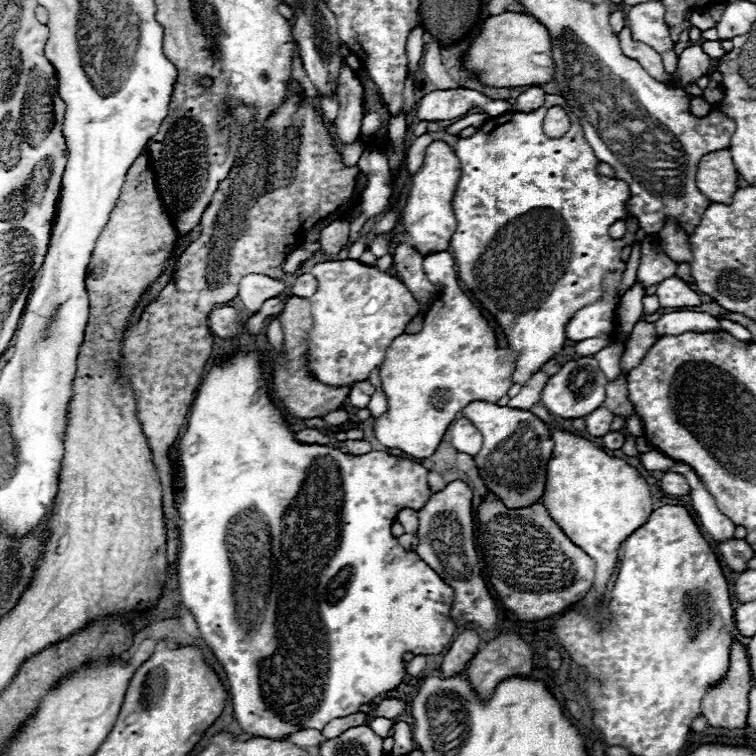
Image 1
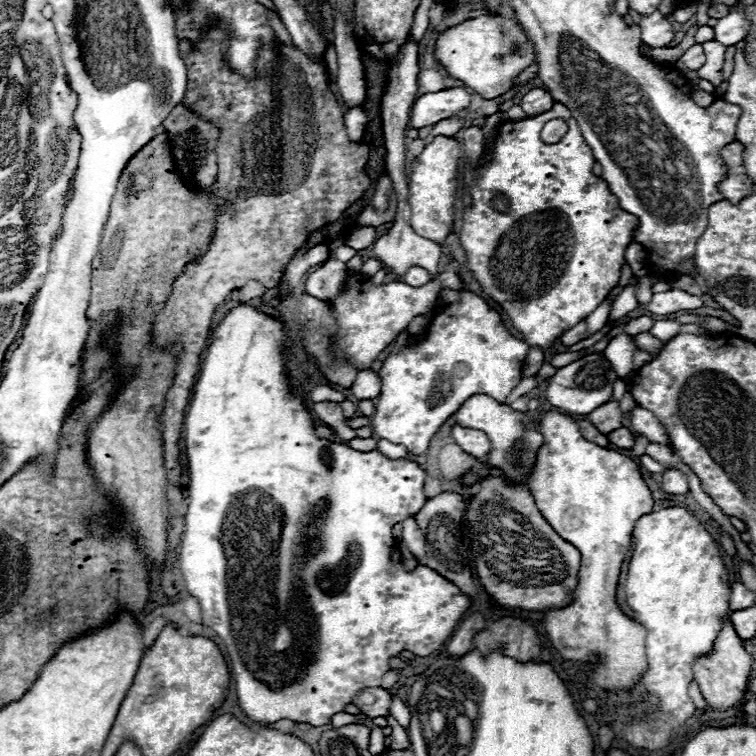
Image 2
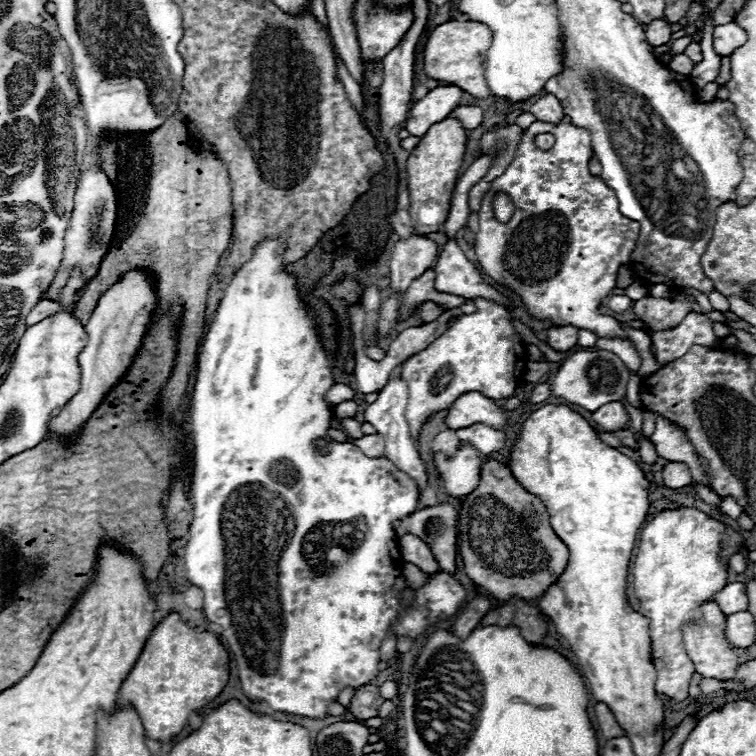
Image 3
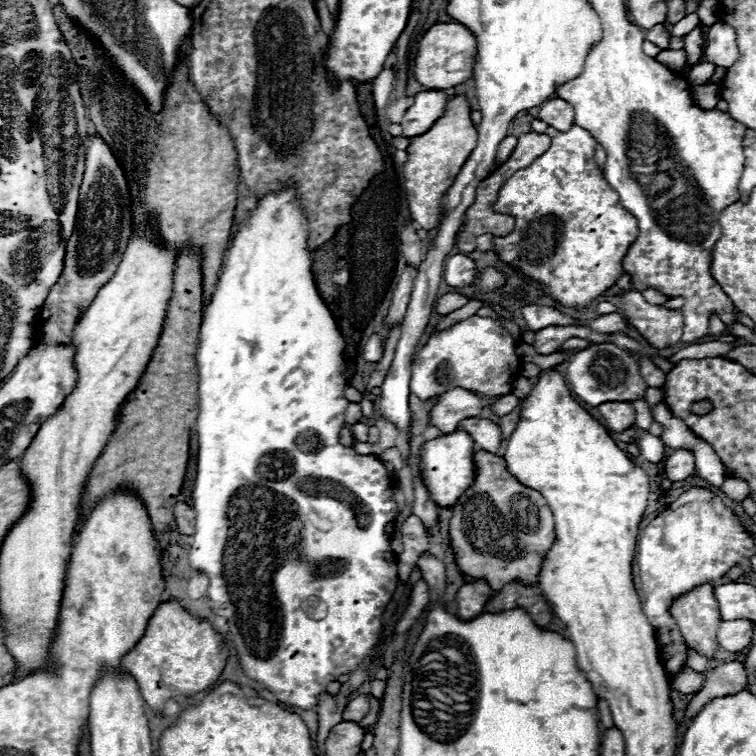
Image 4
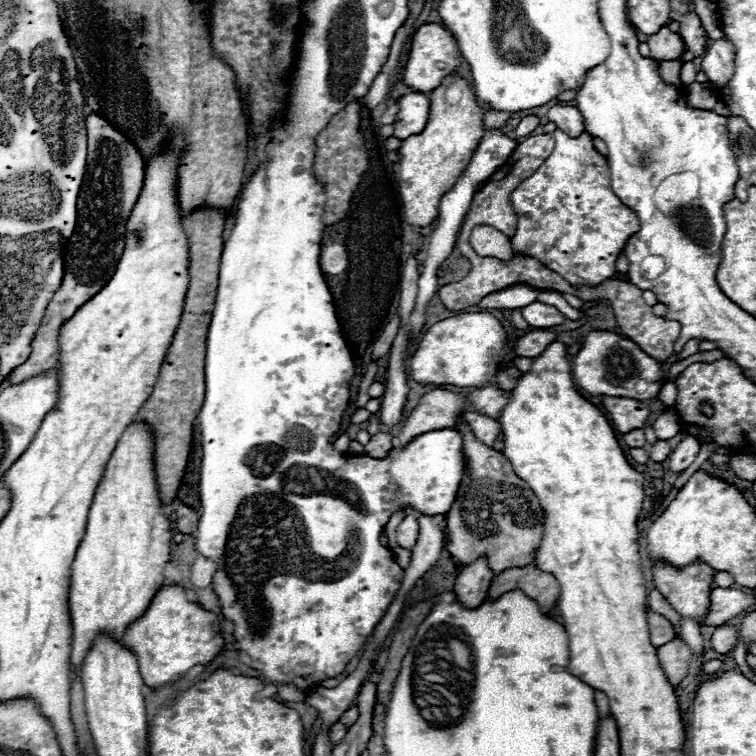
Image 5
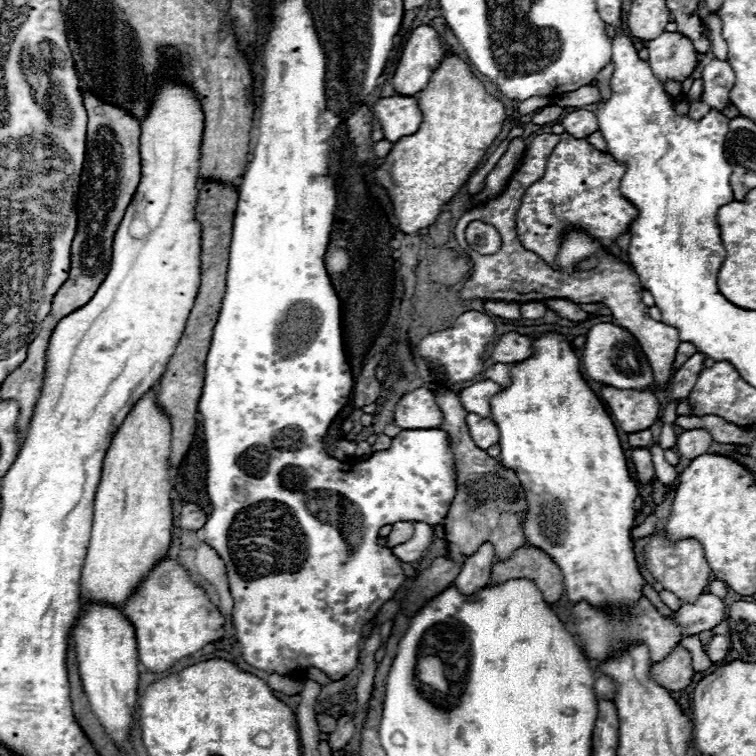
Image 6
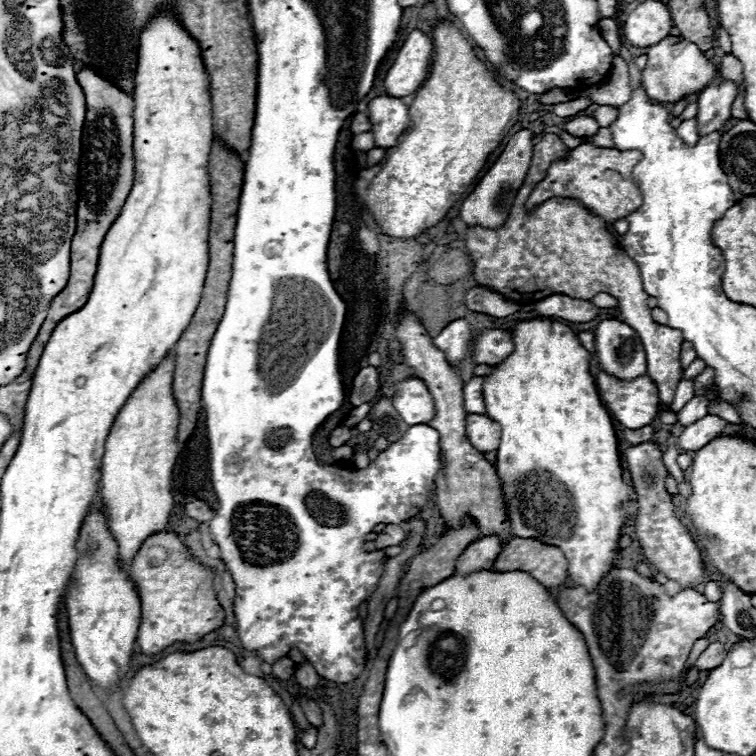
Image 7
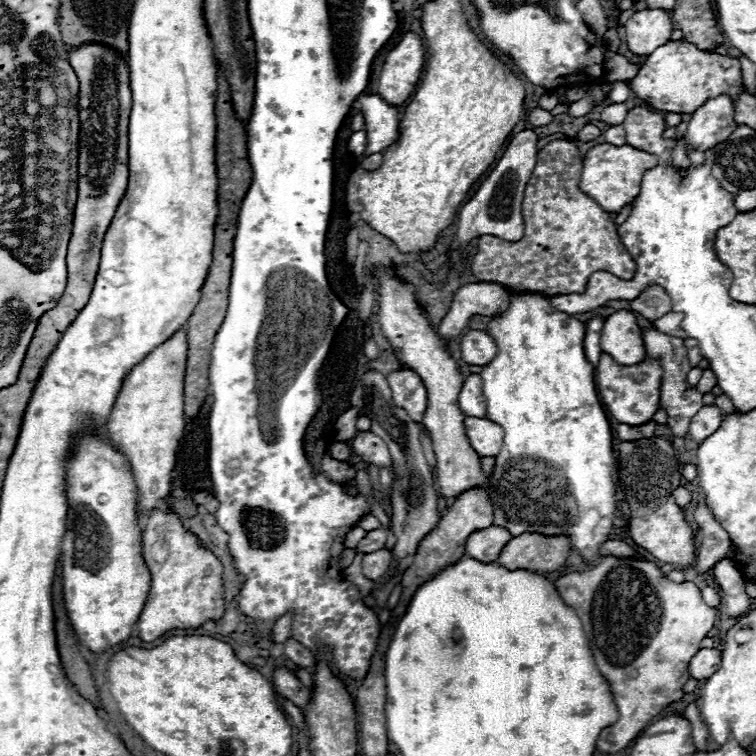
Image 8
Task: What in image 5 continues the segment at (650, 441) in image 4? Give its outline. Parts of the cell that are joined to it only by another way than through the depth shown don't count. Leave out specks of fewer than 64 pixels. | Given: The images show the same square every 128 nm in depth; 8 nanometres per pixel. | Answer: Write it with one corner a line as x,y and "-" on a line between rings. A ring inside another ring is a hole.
658,440
656,444
652,444
648,448
648,456
650,456
652,462
664,462
670,456
670,452
672,452
672,448
666,440

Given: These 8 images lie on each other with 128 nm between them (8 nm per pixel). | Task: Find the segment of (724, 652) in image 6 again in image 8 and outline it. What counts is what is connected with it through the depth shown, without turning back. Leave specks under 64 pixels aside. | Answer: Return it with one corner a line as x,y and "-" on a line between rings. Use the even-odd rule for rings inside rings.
702,648
696,652
696,656
690,660
690,676
696,680
704,680
720,668
720,656
722,652
718,648

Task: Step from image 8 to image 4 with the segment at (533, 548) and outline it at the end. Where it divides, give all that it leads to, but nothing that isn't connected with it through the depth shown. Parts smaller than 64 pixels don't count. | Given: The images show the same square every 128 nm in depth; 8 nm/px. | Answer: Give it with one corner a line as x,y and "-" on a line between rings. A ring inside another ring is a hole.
512,582
504,586
502,592
494,594
484,610
492,614
500,614
504,610
514,610
514,608
526,610
534,620
534,624
540,628
546,628
552,620
552,608
546,602
546,598
540,594
540,588
538,586
528,588
518,582

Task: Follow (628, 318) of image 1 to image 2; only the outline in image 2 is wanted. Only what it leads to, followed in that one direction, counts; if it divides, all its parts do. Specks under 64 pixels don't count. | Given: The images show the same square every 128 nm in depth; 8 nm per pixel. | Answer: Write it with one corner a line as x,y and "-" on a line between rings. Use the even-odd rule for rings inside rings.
616,334
614,338
610,338
606,350
602,352
606,356
606,360
612,364
614,372
620,378
626,378
634,366
632,366
632,356
634,356
634,344
632,344
632,336
630,334

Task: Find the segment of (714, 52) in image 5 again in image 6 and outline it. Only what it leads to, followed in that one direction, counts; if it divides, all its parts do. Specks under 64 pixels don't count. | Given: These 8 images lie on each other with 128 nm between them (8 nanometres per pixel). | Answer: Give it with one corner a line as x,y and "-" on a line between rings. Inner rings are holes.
712,58
712,62
702,68
702,80
704,80
702,100
710,104
710,108
724,110
728,104
728,92
734,86
734,70
730,68
730,64

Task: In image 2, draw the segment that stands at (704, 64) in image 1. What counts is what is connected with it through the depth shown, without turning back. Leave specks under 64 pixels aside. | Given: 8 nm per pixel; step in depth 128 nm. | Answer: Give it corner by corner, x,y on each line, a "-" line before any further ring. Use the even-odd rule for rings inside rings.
694,44
692,48
688,48
684,52
684,56
682,56
682,62
692,72
700,70
704,66
704,50
702,50
702,44

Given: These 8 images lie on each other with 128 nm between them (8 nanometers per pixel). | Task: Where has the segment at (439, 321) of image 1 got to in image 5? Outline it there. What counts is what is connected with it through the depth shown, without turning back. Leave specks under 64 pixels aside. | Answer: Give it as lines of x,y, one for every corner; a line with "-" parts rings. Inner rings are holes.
466,312
444,322
436,322
430,326
416,352
410,358
410,376
414,382
422,386
436,384
436,386
486,386
492,384
498,388
498,368
504,356
510,356
510,344
506,338
506,330
502,328
500,320
486,312

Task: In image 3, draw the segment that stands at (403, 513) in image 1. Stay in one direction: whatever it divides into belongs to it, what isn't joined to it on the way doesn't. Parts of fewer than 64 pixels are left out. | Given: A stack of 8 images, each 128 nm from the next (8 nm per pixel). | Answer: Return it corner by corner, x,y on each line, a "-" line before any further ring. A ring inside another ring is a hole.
404,534
404,536
398,538
398,544
400,544
402,558
406,562
416,564
424,574
436,574
440,570
438,564
434,562
434,556
432,556
430,548
420,538
416,538
412,534

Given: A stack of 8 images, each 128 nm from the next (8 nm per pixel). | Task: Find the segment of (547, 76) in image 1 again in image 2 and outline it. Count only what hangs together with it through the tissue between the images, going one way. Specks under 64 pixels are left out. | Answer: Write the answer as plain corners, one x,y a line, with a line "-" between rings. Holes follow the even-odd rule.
488,14
480,16
480,18
466,20
460,26
446,30
436,42
434,56
436,56
436,62
442,64
450,76
462,80
468,88
478,92
482,98
496,98
496,96
508,92
508,88
514,86
514,80
520,76
520,72
524,72
524,68
528,68
536,60
534,44
528,40
524,28
518,22
502,18
502,16
488,16
-
512,44
516,46
514,52
510,52

